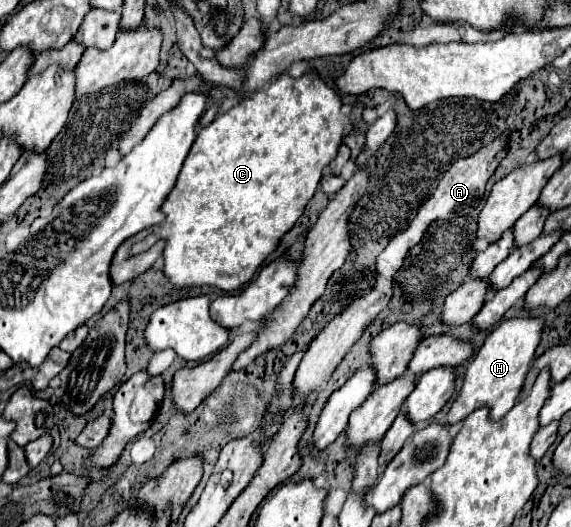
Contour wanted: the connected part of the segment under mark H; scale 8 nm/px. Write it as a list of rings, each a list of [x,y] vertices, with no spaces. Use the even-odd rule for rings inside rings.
[[[509,319],[509,321],[503,321],[493,333],[489,333],[483,347],[471,359],[463,377],[461,391],[447,413],[449,427],[463,421],[467,415],[471,415],[475,409],[481,409],[481,407],[489,409],[491,421],[499,421],[503,415],[511,411],[511,407],[515,405],[521,393],[523,379],[529,371],[529,363],[535,355],[535,347],[541,337],[541,327],[543,323],[539,319]]]

